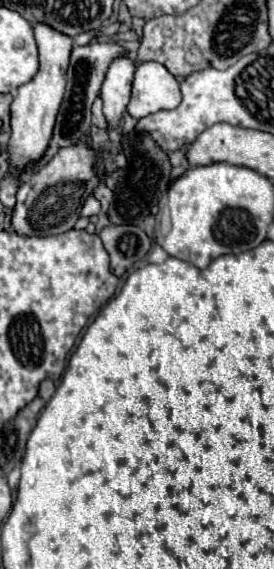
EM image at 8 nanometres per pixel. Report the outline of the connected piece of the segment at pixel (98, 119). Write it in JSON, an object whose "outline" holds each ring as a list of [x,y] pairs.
{"outline":[[[98,97],[96,103],[92,105],[92,123],[94,123],[96,127],[100,127],[100,129],[108,129],[108,123],[106,123],[106,119],[104,119],[104,113],[102,113],[102,99],[100,99],[100,97]]]}

